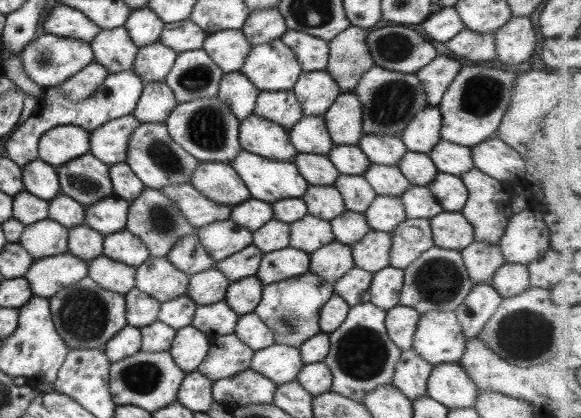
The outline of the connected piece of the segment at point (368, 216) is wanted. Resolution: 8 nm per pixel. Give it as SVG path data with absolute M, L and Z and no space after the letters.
M376 195L363 214L369 229L385 233L391 233L406 218L399 196Z

